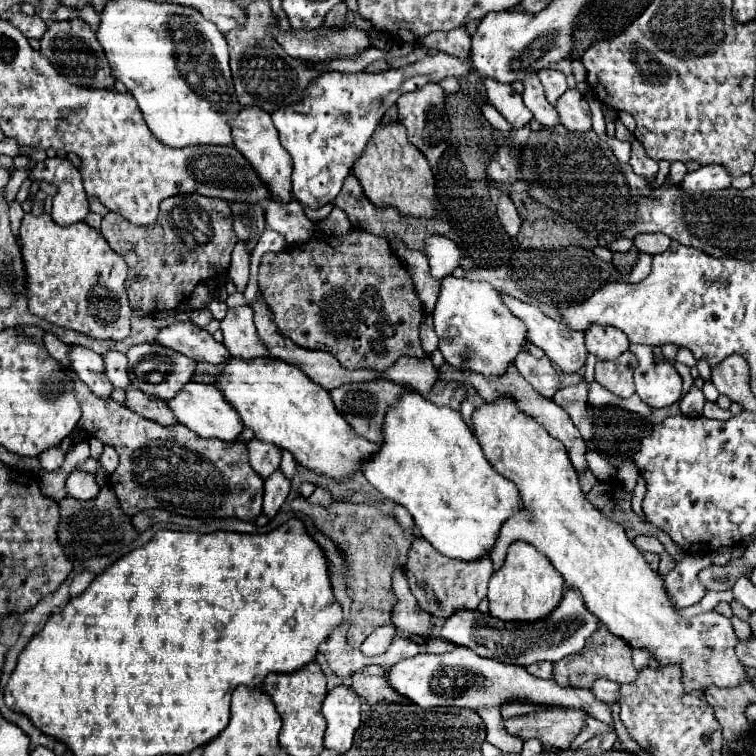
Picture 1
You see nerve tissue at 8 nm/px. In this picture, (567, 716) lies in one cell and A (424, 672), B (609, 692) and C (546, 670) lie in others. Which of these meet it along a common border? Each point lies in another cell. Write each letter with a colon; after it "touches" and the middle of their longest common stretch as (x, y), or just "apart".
A: touches (566, 706)
B: apart
C: apart

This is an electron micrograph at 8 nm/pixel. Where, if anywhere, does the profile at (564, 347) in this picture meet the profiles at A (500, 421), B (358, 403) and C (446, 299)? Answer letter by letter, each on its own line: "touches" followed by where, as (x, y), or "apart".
A: apart
B: apart
C: touches (514, 314)

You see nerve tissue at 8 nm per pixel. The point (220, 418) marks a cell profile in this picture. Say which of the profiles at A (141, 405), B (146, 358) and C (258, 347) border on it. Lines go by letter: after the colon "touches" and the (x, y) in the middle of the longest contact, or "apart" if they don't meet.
A: touches (171, 411)
B: touches (178, 390)
C: apart

